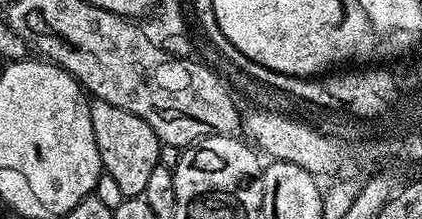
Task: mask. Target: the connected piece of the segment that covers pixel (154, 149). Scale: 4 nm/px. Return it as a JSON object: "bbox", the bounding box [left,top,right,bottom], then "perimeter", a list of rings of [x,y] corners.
{"bbox":[90,100,160,198],"perimeter":[[[97,100],[90,102],[90,119],[105,177],[107,179],[110,177],[114,181],[115,188],[122,196],[126,198],[141,196],[152,176],[152,168],[160,164],[158,161],[160,143],[156,132],[140,116],[124,112],[124,108],[116,108],[116,104]]]}

